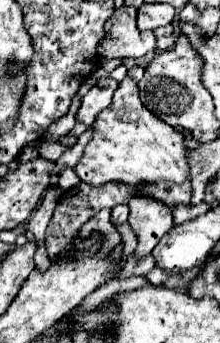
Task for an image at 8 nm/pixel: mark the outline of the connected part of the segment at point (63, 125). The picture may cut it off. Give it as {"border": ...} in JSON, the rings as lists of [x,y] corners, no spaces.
{"border":[[[76,95],[76,97],[72,99],[70,111],[68,111],[64,117],[60,117],[58,121],[54,121],[54,123],[48,127],[44,139],[46,139],[46,141],[58,141],[60,137],[68,135],[68,133],[72,131],[72,127],[76,125],[76,111],[78,111],[78,107],[80,107],[80,97]]]}

